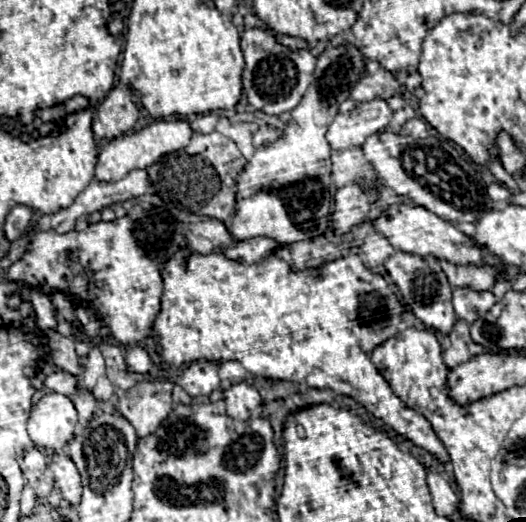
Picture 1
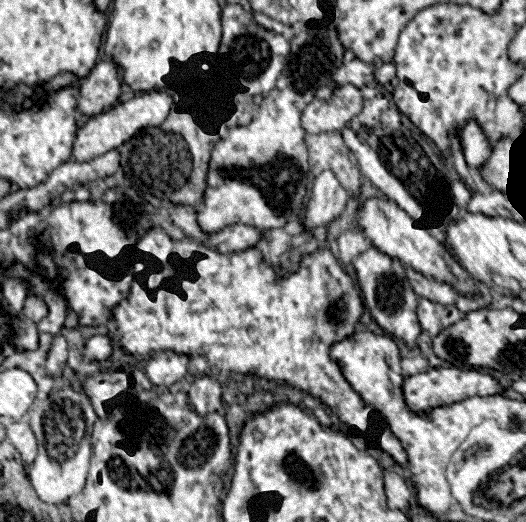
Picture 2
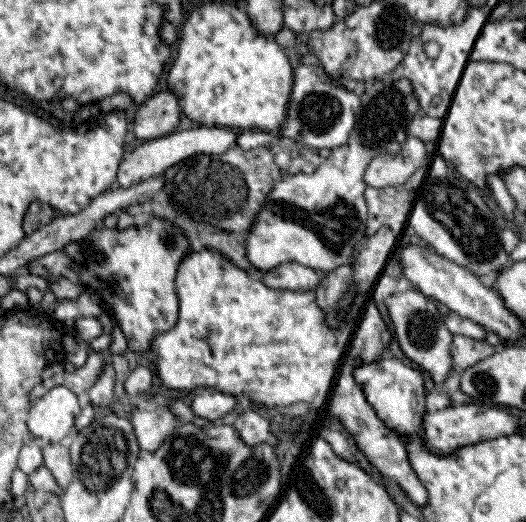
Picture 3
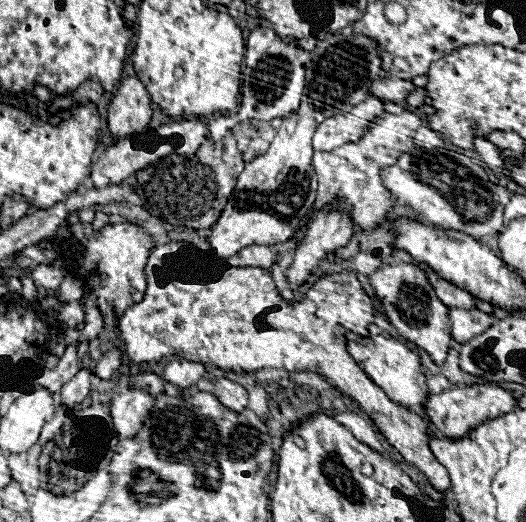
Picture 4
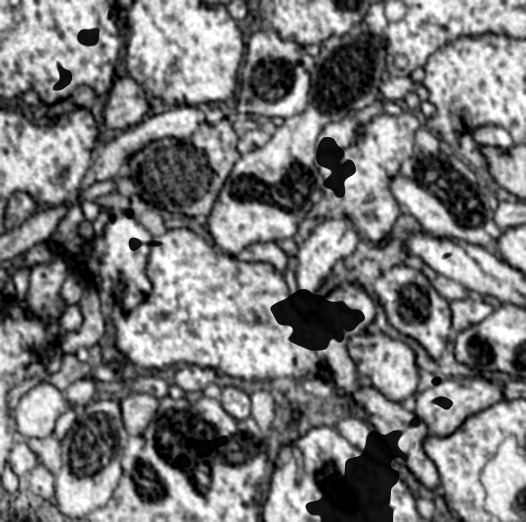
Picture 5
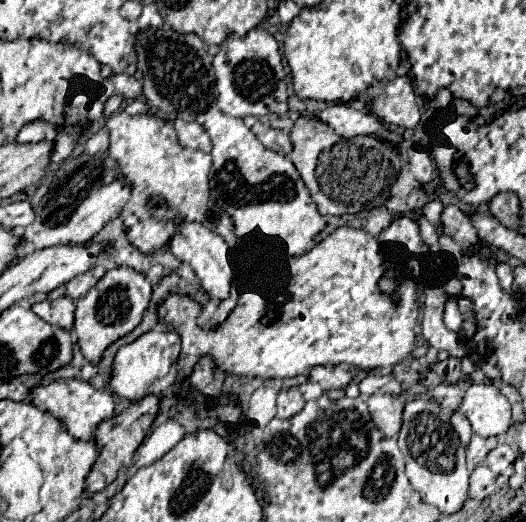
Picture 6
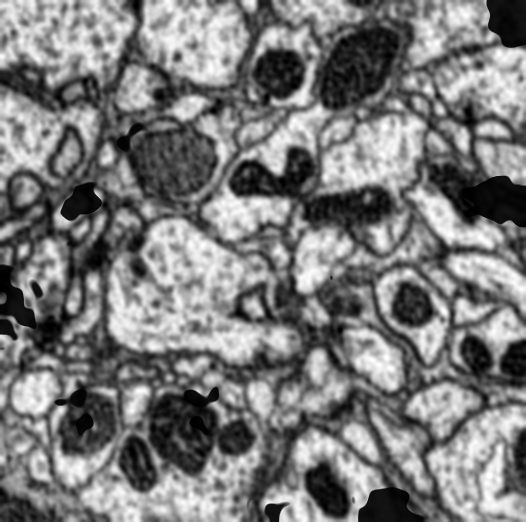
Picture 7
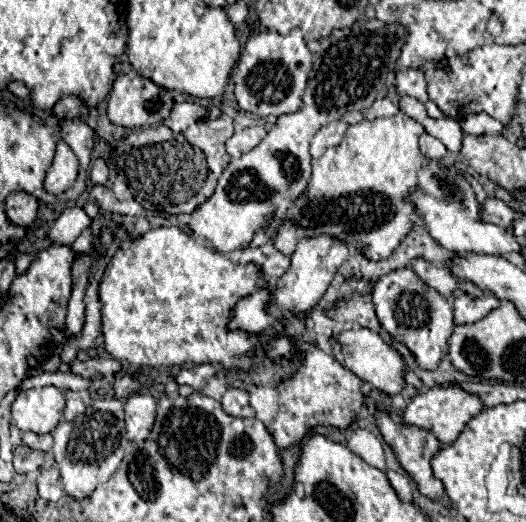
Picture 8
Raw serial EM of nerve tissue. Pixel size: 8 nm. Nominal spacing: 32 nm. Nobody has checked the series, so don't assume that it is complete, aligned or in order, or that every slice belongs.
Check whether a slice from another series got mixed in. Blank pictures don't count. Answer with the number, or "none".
none

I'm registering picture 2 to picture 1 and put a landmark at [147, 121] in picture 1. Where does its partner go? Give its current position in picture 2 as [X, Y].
[127, 98]

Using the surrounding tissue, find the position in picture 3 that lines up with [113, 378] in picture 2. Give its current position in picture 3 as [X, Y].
[158, 410]

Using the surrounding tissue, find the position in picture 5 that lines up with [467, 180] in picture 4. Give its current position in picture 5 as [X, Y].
[459, 186]

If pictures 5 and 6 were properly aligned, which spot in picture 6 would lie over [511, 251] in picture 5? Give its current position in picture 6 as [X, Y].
[14, 251]

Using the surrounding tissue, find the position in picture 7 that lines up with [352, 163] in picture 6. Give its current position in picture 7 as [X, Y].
[179, 151]

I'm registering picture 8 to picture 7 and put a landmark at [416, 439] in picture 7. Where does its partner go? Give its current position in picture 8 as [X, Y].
[421, 441]

